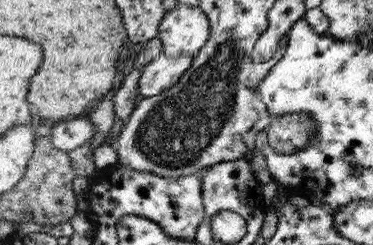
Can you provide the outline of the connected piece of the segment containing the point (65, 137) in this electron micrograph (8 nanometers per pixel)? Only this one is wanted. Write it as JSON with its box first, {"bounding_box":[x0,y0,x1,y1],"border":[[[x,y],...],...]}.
{"bounding_box":[52,116,95,152],"border":[[[80,116],[54,127],[52,135],[57,148],[70,152],[85,143],[90,145],[94,132],[95,125],[88,120],[87,116]]]}

